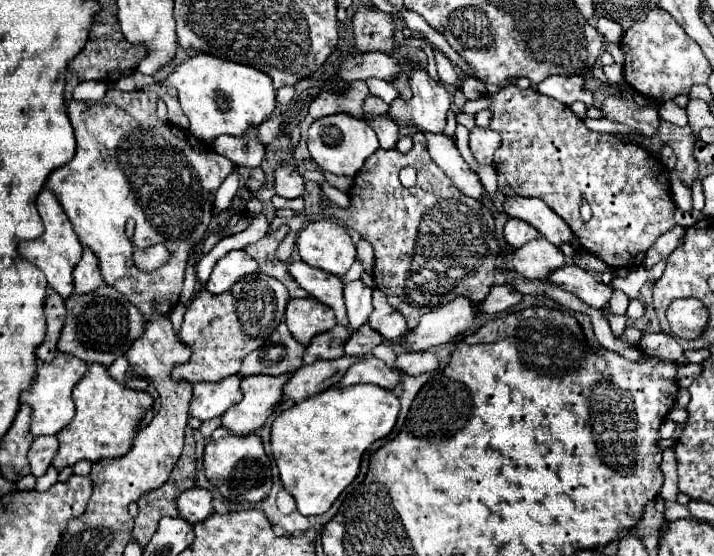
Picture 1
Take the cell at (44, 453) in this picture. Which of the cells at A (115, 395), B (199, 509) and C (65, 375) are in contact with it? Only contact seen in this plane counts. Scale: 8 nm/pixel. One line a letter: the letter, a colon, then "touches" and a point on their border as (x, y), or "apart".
A: touches (56, 450)
B: apart
C: touches (44, 435)

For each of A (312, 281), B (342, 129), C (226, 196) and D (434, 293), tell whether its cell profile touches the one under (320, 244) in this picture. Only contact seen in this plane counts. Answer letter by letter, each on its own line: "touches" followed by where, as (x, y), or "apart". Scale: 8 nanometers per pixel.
A: touches (321, 269)
B: apart
C: apart
D: touches (342, 224)

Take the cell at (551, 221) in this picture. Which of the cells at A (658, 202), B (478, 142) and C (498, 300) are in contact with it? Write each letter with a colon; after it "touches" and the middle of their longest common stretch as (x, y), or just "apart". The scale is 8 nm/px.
A: touches (551, 210)
B: apart
C: apart

